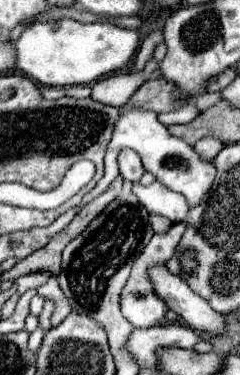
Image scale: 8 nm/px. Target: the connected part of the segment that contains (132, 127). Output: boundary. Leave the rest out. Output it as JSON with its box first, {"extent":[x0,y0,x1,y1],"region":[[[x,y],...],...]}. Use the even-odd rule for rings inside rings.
{"extent":[81,106,213,206],"region":[[[135,106],[135,108],[119,114],[119,118],[115,122],[115,128],[113,128],[111,142],[107,146],[107,154],[105,154],[105,174],[97,182],[97,186],[89,194],[83,196],[81,204],[87,204],[93,198],[97,198],[113,182],[113,178],[115,178],[115,166],[117,166],[117,154],[125,146],[131,148],[131,150],[135,150],[139,154],[145,170],[151,172],[161,184],[165,184],[167,188],[171,188],[175,192],[181,192],[187,198],[189,206],[195,206],[207,194],[207,190],[211,188],[211,182],[213,182],[213,166],[211,166],[211,162],[201,160],[191,146],[187,146],[179,138],[173,138],[167,132],[167,128],[157,120],[155,112]]]}

